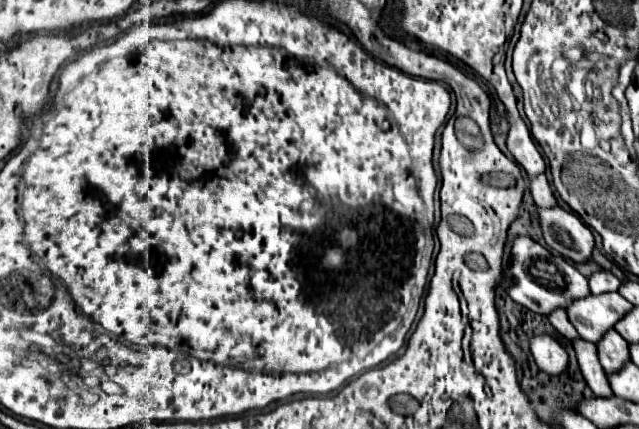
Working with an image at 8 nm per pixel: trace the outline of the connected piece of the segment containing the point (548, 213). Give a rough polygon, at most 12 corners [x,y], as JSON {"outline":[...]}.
{"outline":[[562,207],[540,209],[548,247],[588,263],[594,233]]}

